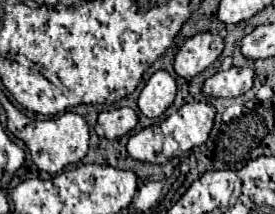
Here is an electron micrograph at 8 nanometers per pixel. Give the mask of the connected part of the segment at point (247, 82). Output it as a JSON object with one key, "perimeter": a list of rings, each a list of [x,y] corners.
{"perimeter":[[[248,66],[220,70],[212,78],[208,78],[202,86],[202,92],[216,98],[238,98],[248,92],[254,84],[254,70]]]}

